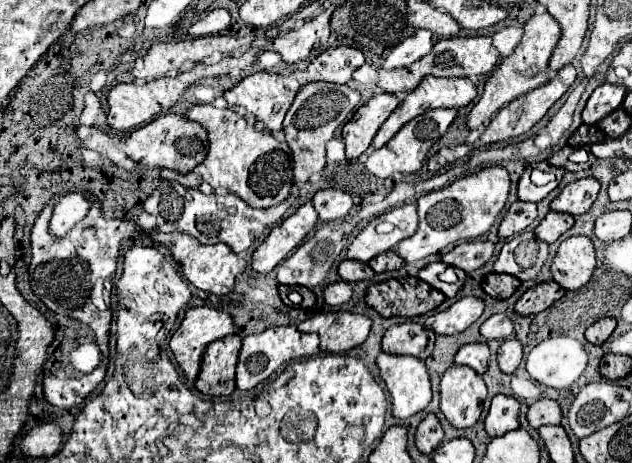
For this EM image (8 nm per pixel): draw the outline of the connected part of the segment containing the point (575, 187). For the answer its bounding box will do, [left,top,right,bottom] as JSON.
[551,178,599,216]

